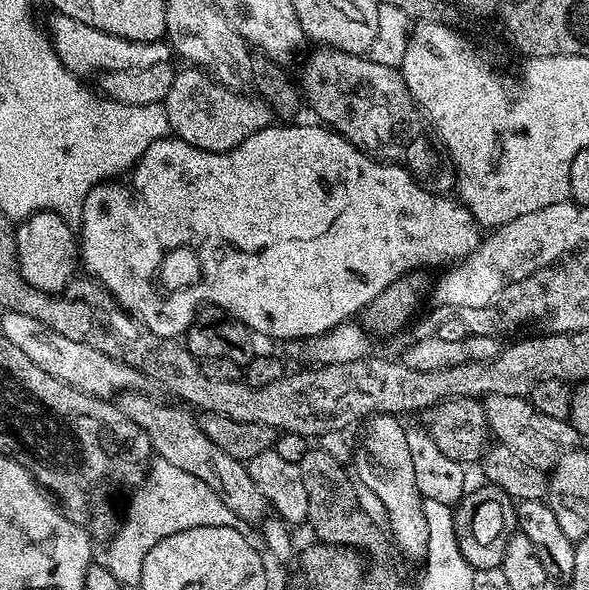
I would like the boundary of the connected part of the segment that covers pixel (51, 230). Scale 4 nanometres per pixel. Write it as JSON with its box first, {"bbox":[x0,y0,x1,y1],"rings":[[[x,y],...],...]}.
{"bbox":[16,211,79,293],"rings":[[[48,211],[32,213],[16,226],[17,266],[31,287],[42,293],[60,293],[74,280],[73,268],[79,265],[79,241],[73,238],[73,233],[65,220]]]}

